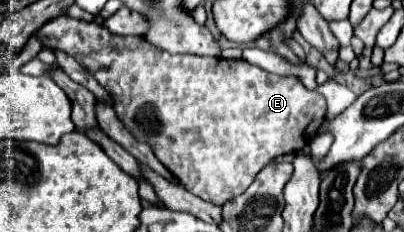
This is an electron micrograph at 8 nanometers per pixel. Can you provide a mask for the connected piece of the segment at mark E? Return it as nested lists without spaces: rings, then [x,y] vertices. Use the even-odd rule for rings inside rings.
[[[58,16],[46,22],[40,38],[46,48],[58,48],[86,66],[98,78],[100,86],[114,96],[116,104],[130,104],[132,100],[132,118],[120,118],[128,132],[146,140],[156,158],[174,174],[174,178],[180,180],[184,188],[218,206],[240,196],[272,158],[294,154],[308,146],[312,136],[316,138],[324,120],[324,96],[306,90],[298,78],[270,74],[246,60],[176,56],[148,44],[144,38],[116,36],[96,22],[84,22],[70,16]]]

